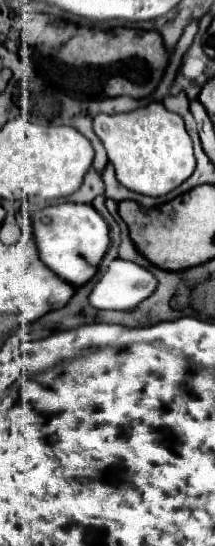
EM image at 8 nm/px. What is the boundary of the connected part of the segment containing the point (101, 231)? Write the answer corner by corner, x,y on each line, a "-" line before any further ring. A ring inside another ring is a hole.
65,202
35,212
33,234
43,264
73,286
83,286
95,276
97,266
109,248
109,228
91,204

